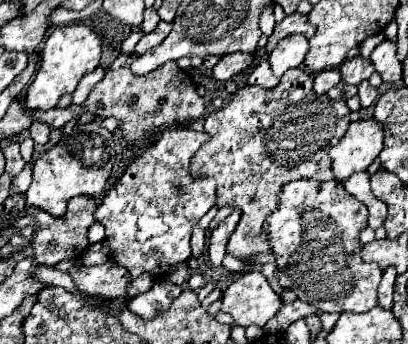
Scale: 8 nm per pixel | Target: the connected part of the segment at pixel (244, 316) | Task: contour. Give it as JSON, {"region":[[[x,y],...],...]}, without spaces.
{"region":[[[245,273],[233,281],[221,297],[221,311],[235,319],[235,325],[265,327],[265,323],[277,315],[283,301],[271,289],[261,273]]]}

